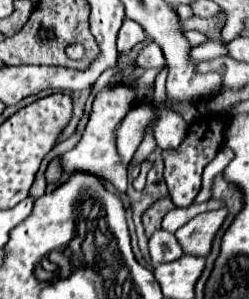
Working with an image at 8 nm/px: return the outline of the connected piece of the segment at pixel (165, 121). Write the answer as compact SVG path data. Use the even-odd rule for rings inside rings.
M155 108L155 140L163 150L177 150L185 140L189 124L171 108Z

